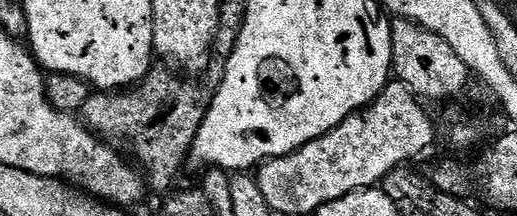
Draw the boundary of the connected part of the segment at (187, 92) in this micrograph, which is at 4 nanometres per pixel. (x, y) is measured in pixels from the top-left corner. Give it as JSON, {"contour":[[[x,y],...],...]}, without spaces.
{"contour":[[[153,67],[131,88],[93,91],[78,114],[88,131],[99,136],[105,144],[123,150],[135,161],[151,191],[153,188],[164,193],[173,187],[171,184],[183,170],[184,163],[189,163],[206,111],[203,94],[190,81],[175,76],[171,72],[173,69],[168,68]]]}

